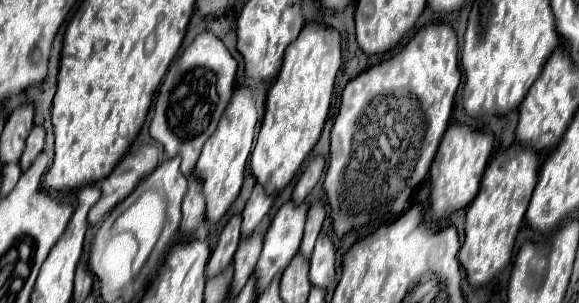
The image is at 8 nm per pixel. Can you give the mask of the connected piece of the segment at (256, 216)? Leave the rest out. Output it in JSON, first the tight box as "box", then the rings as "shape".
{"box":[242,185,274,237],"shape":[[[256,185],[252,195],[250,195],[250,199],[248,199],[248,203],[246,203],[246,207],[244,207],[244,213],[242,213],[242,217],[244,217],[242,235],[244,237],[248,237],[260,225],[262,217],[270,211],[272,203],[274,203],[274,197],[266,195],[262,185]]]}

